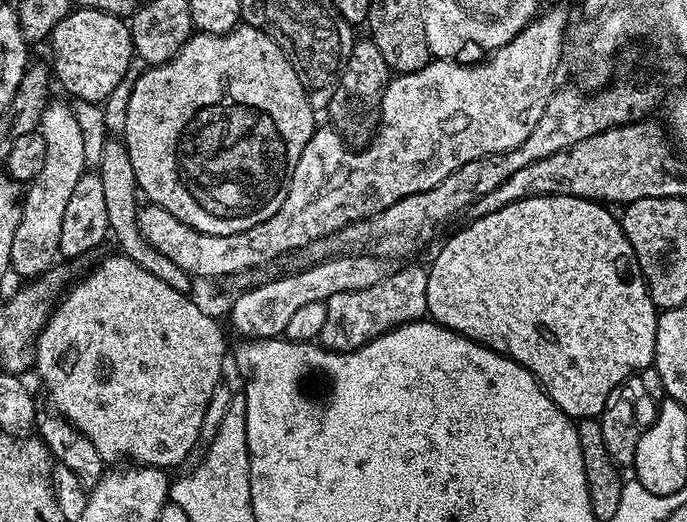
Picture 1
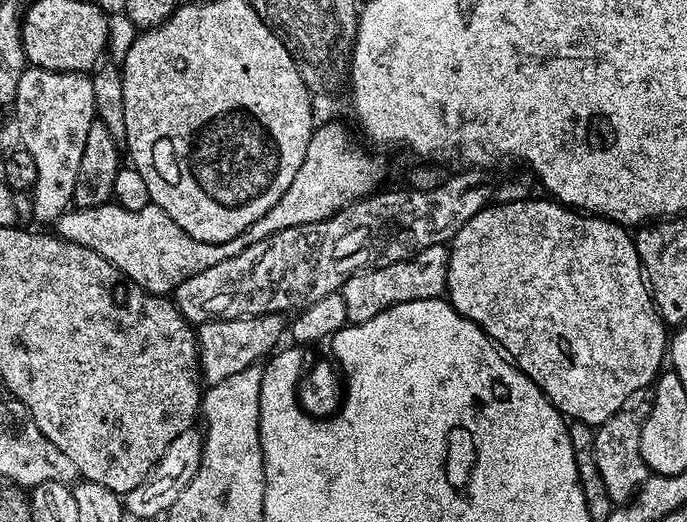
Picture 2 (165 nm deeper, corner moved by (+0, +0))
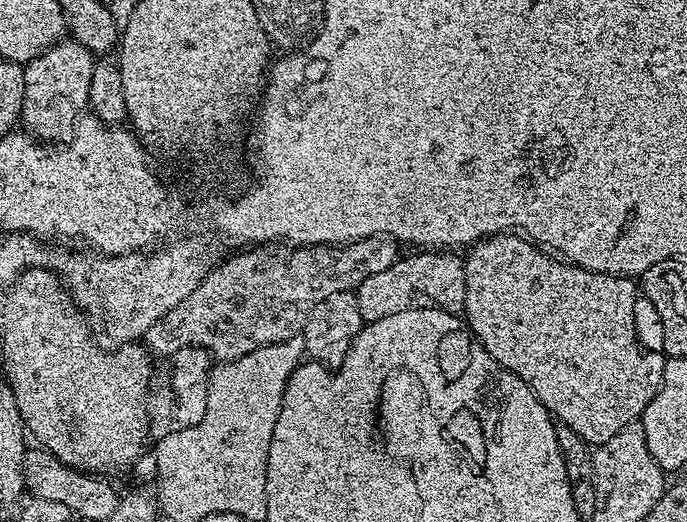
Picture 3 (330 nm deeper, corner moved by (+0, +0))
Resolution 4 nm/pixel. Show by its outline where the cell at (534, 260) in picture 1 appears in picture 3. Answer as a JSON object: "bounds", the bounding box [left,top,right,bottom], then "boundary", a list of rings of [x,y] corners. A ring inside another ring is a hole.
{"bounds":[463,234,665,446],"boundary":[[[519,234],[489,236],[487,240],[481,240],[479,244],[471,245],[463,257],[463,262],[466,270],[466,302],[464,303],[463,315],[466,317],[468,327],[472,330],[472,335],[480,341],[481,346],[503,368],[513,372],[519,380],[528,385],[528,389],[541,400],[545,408],[559,423],[570,426],[570,430],[574,430],[588,444],[595,446],[610,442],[610,438],[614,438],[614,434],[635,425],[643,417],[646,406],[660,388],[665,357],[659,351],[656,353],[651,352],[648,348],[643,348],[636,341],[638,284],[635,279],[627,276],[612,276],[608,272],[591,272],[585,268],[578,268],[574,264],[549,254],[545,249]]]}

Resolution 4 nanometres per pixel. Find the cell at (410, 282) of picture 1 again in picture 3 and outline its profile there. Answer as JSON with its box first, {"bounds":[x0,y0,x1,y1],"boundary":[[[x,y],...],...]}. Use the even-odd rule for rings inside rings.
{"bounds":[355,250,466,321],"boundary":[[[420,250],[415,254],[417,256],[401,255],[394,266],[389,266],[379,274],[370,274],[366,282],[355,288],[358,310],[362,310],[364,321],[390,318],[390,314],[411,308],[437,308],[453,314],[463,313],[466,302],[466,270],[463,259],[448,250]]]}

